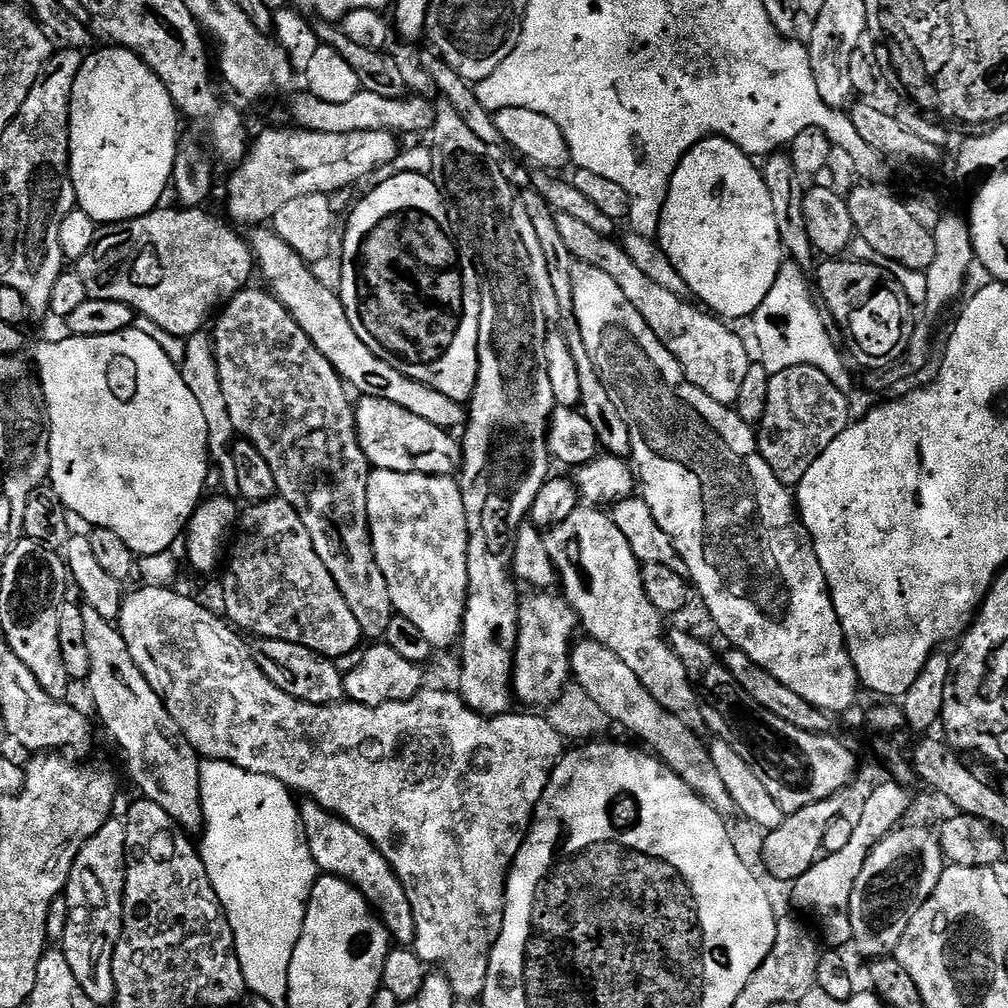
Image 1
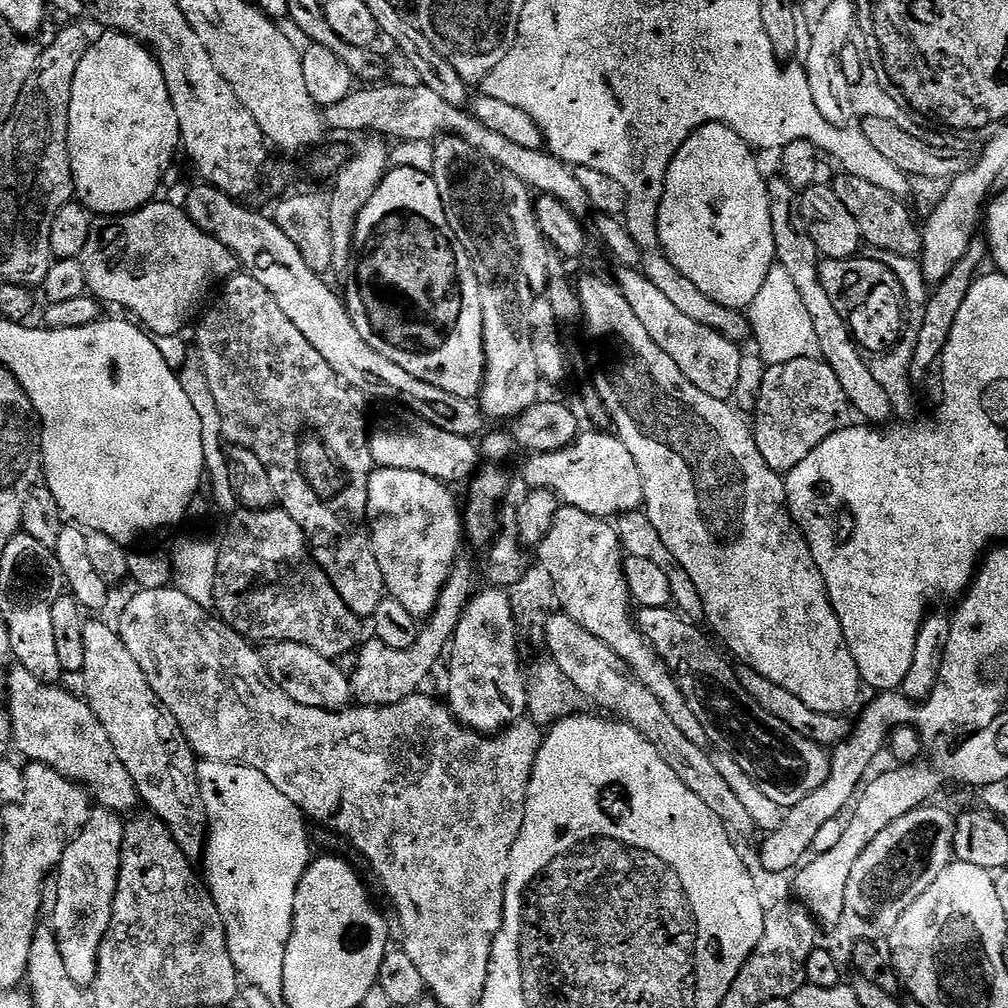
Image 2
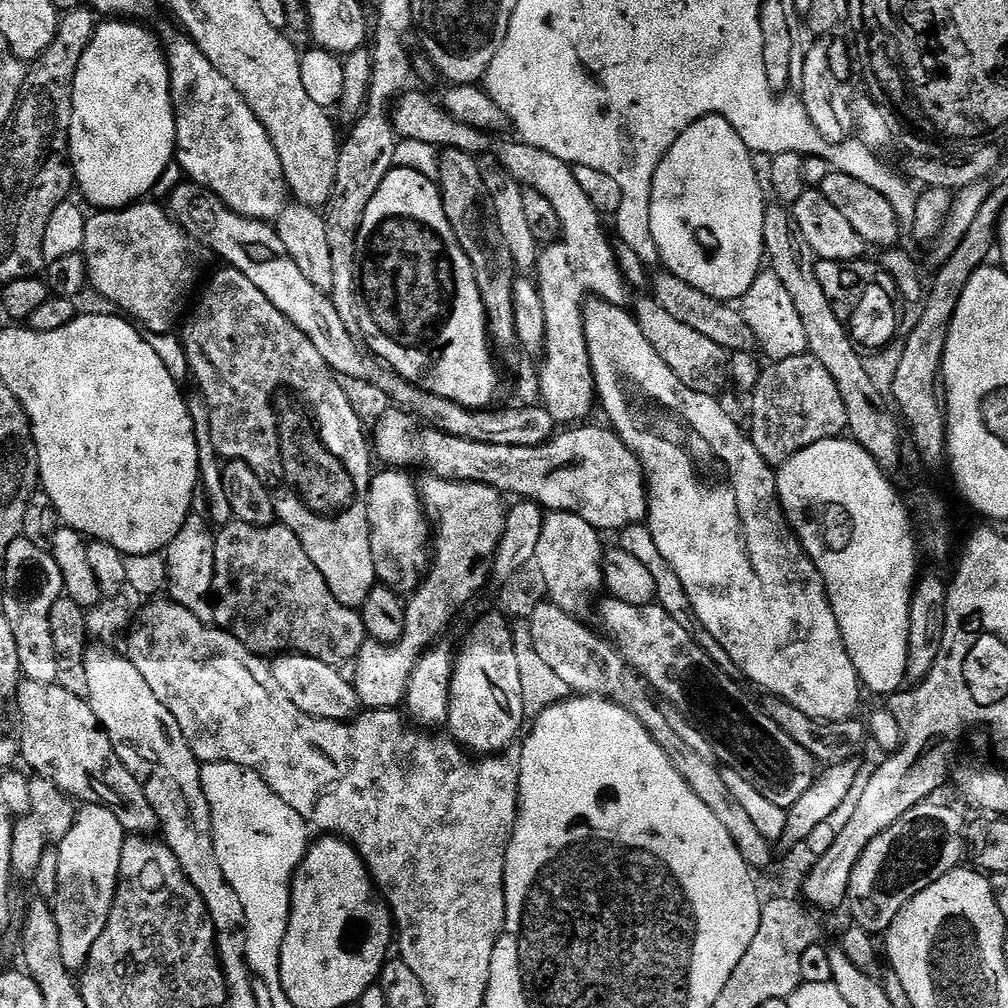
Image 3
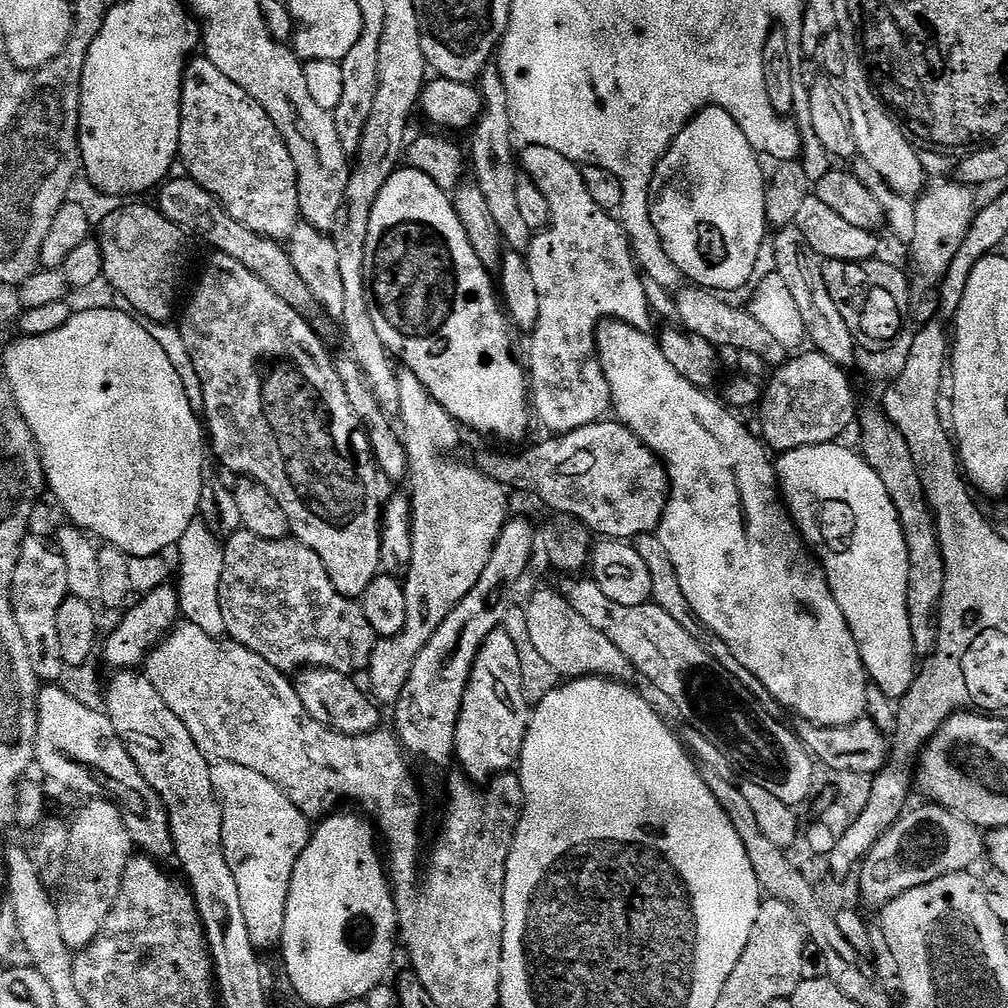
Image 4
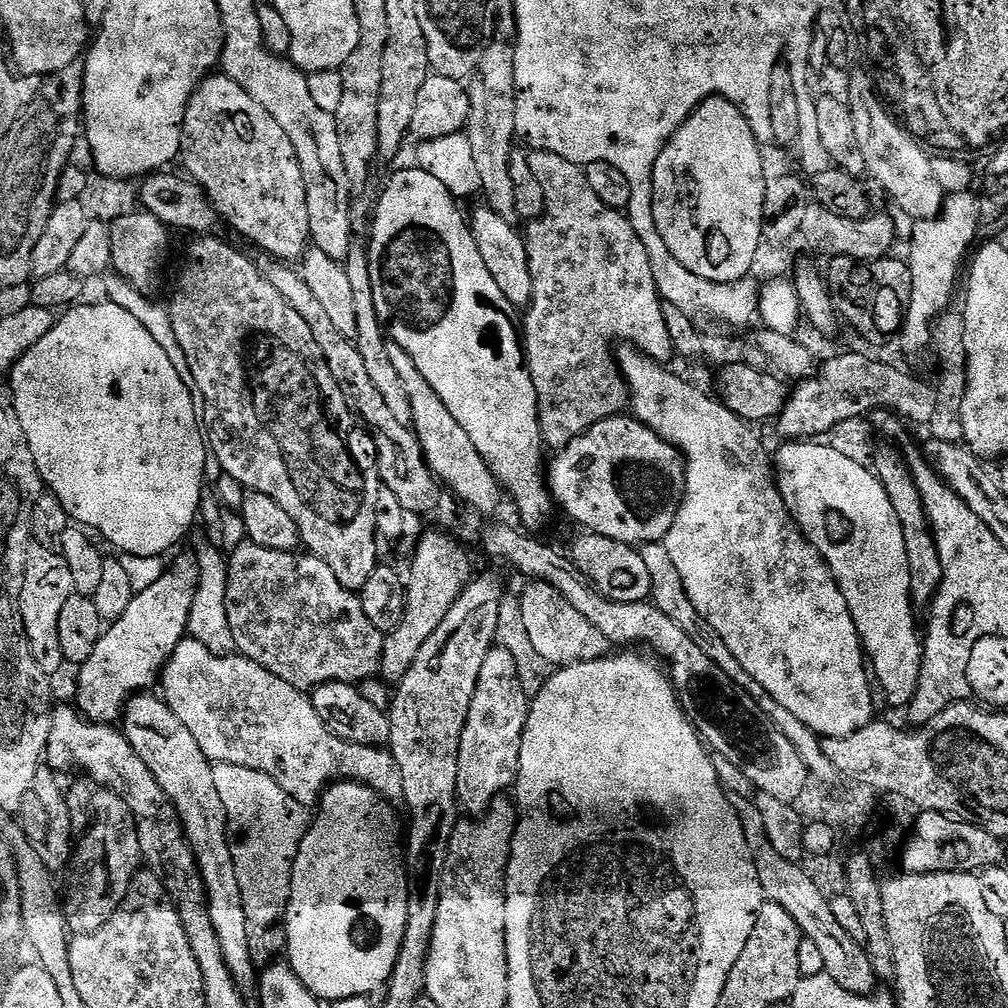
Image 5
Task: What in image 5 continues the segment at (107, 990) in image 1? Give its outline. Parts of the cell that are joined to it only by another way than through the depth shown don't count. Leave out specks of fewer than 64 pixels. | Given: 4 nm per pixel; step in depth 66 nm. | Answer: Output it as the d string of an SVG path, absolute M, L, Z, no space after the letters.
M111 790L97 791L92 814L94 823L75 849L67 873L68 893L65 891L62 896L68 931L78 936L98 930L120 909L132 879L142 868L140 831L136 829L136 818L128 809L127 800Z

